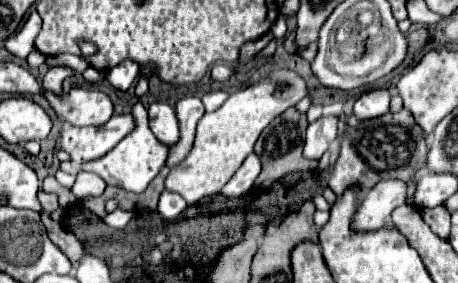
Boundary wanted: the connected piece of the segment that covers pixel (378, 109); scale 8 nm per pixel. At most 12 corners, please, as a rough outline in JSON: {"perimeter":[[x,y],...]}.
{"perimeter":[[389,90],[357,98],[357,120],[373,120],[389,112]]}

